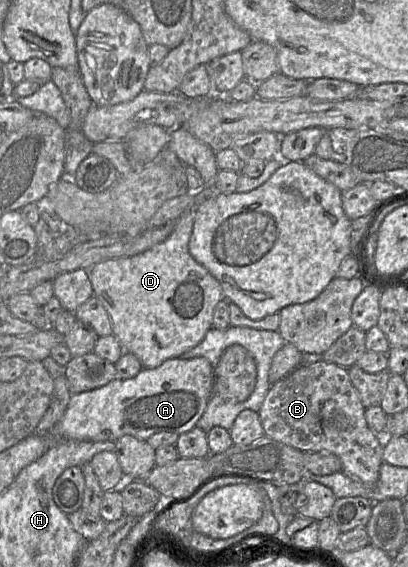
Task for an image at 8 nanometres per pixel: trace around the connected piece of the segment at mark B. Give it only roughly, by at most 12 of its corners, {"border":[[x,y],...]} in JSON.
{"border":[[299,365],[270,386],[266,437],[328,451],[377,483],[385,440],[348,368]]}

